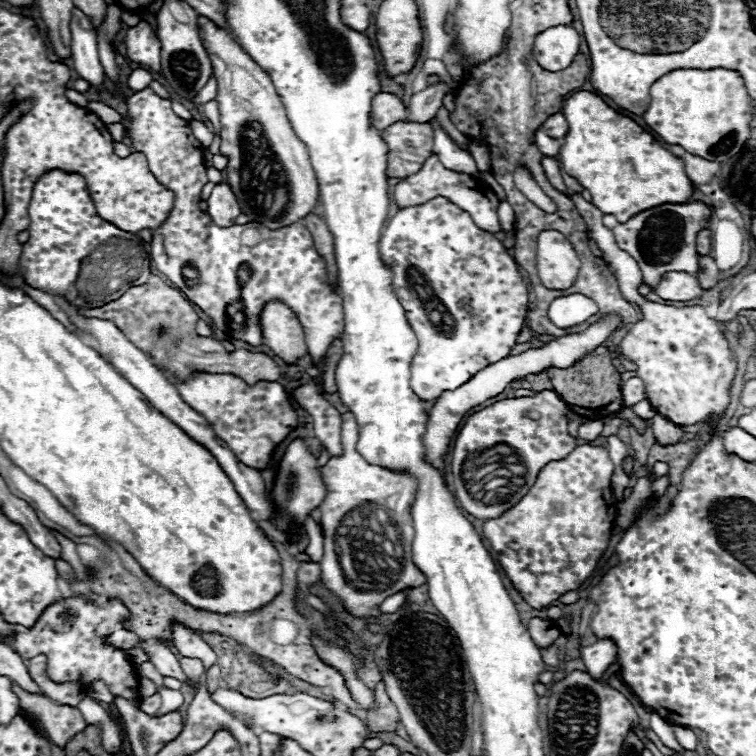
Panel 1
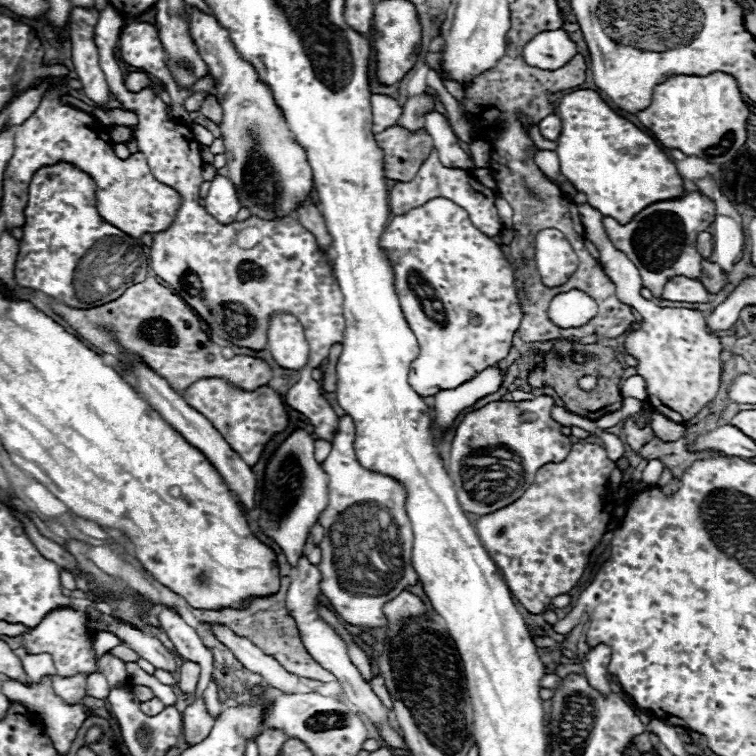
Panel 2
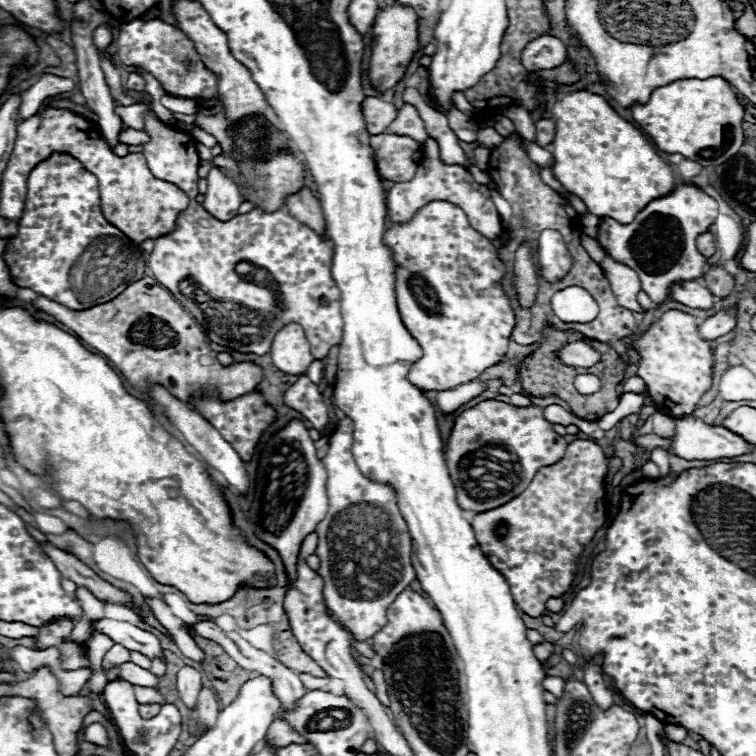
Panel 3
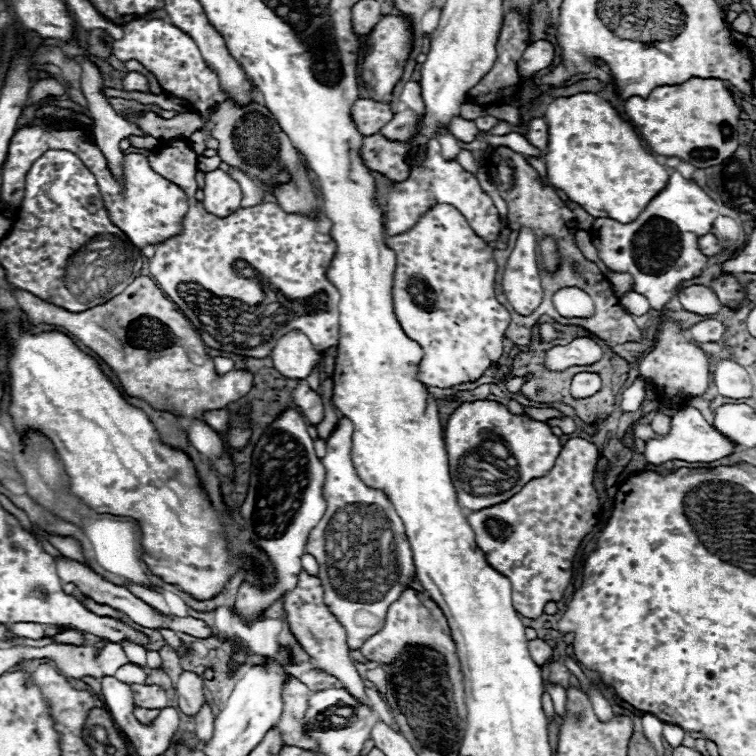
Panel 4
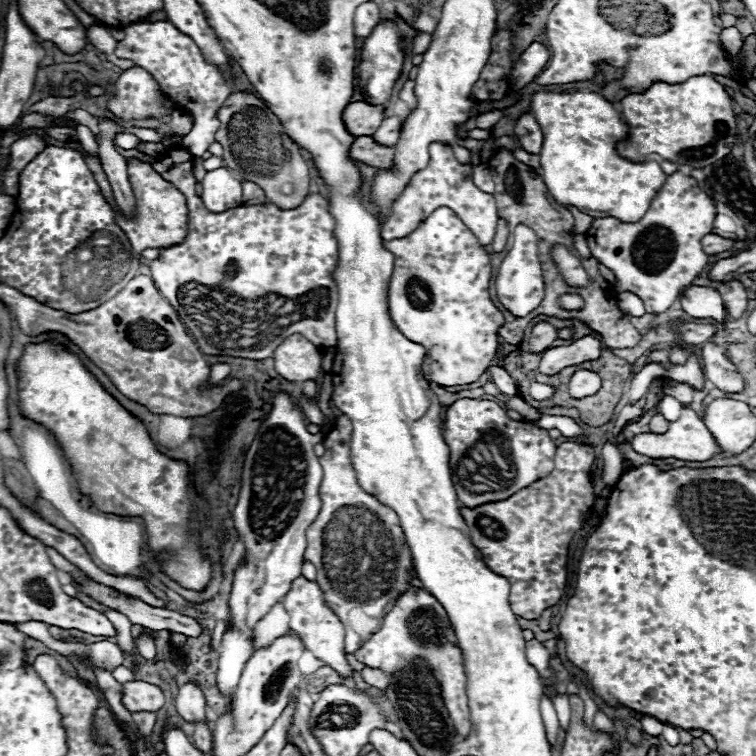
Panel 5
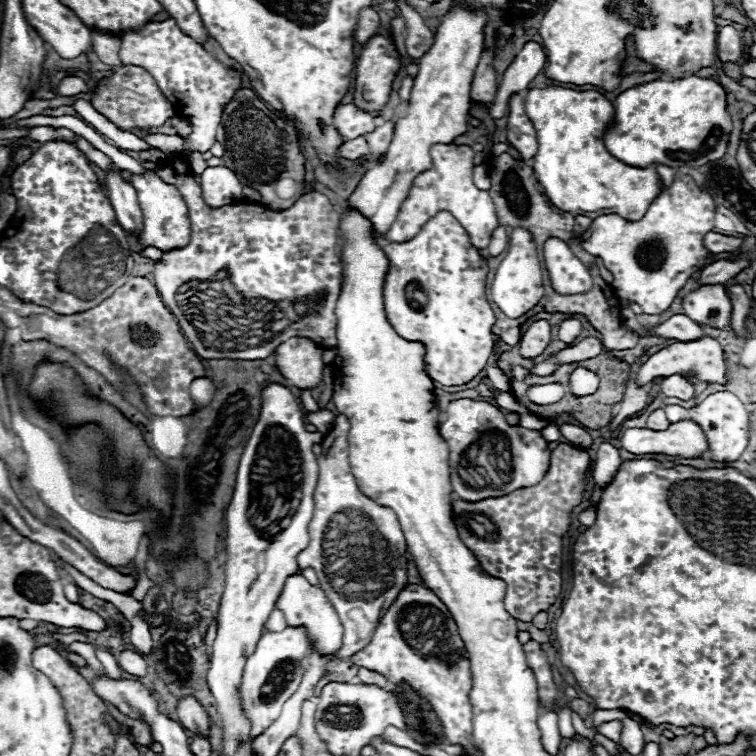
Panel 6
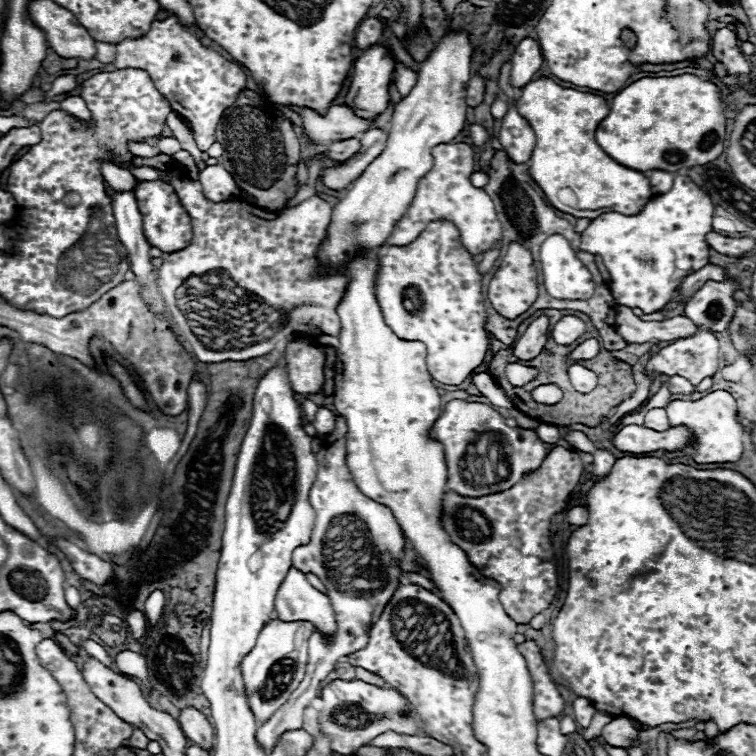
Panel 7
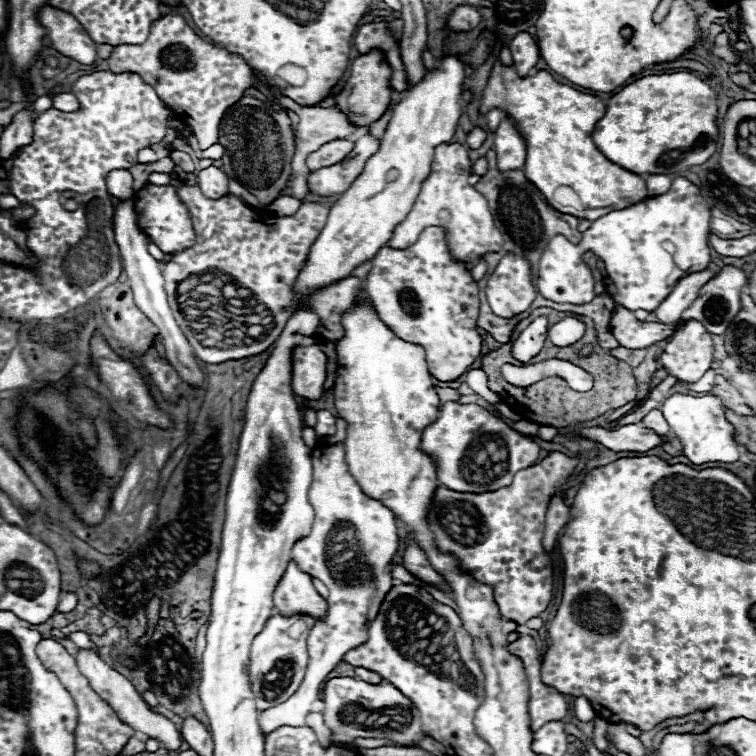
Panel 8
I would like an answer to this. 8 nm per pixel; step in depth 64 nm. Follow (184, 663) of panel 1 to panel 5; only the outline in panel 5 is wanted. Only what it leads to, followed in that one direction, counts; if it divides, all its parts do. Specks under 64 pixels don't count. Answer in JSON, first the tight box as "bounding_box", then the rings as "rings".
{"bounding_box":[176,682,206,722],"rings":[[[186,682],[184,686],[178,688],[176,710],[178,710],[178,714],[186,722],[198,722],[198,720],[202,720],[206,716],[204,708],[206,708],[206,700],[204,700],[204,694],[200,690],[200,684]]]}

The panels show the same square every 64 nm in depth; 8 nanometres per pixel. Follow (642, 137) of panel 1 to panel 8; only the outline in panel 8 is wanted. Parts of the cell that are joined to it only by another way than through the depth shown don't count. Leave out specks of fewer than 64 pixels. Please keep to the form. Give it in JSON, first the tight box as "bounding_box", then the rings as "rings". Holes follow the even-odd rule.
{"bounding_box":[480,64,648,220],"rings":[[[496,64],[482,94],[480,108],[482,112],[502,108],[518,122],[518,128],[526,136],[528,146],[524,174],[556,210],[576,218],[596,220],[612,210],[624,210],[648,198],[644,178],[640,174],[628,172],[626,168],[620,168],[618,164],[612,164],[592,142],[594,126],[606,112],[606,106],[598,96],[578,92],[566,84],[558,84],[544,70],[536,72],[536,76],[518,78],[514,66],[506,68]],[[560,186],[570,186],[578,194],[578,208],[562,206],[554,200],[554,192]]]}

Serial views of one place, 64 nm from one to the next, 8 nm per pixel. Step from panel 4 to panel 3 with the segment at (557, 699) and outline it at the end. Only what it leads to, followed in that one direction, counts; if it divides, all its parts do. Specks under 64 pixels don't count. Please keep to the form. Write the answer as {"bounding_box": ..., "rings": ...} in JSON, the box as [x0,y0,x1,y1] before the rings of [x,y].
{"bounding_box":[542,676,564,698],"rings":[[[546,676],[544,682],[542,682],[542,686],[544,686],[548,692],[552,692],[556,698],[560,698],[560,696],[562,696],[562,690],[564,690],[564,680],[558,678],[558,676]]]}

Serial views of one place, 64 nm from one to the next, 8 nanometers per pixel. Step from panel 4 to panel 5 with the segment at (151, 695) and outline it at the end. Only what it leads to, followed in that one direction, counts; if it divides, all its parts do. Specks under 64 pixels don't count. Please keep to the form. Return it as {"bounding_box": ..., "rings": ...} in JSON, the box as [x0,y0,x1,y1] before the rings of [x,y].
{"bounding_box":[122,680,166,712],"rings":[[[140,680],[126,682],[122,686],[124,686],[122,702],[130,712],[156,712],[166,702],[166,696],[160,686],[146,684]]]}

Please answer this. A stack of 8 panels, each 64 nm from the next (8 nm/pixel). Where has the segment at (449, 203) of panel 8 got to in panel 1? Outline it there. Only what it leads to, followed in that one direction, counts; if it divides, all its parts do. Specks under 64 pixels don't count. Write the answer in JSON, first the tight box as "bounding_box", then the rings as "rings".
{"bounding_box":[394,154,502,234],"rings":[[[434,154],[424,162],[424,166],[416,174],[404,178],[396,186],[394,196],[396,196],[396,202],[398,202],[400,208],[418,206],[418,204],[424,204],[424,202],[428,202],[428,200],[432,200],[436,196],[444,196],[444,198],[452,200],[458,208],[464,208],[464,212],[468,212],[472,216],[472,220],[474,220],[474,224],[478,228],[482,228],[486,232],[492,232],[492,234],[496,234],[496,232],[502,230],[500,228],[500,222],[498,222],[498,202],[500,200],[496,198],[496,194],[482,180],[478,184],[478,180],[474,180],[468,174],[460,174],[460,172],[454,172],[454,170],[444,168],[440,164],[438,156],[434,156]]]}

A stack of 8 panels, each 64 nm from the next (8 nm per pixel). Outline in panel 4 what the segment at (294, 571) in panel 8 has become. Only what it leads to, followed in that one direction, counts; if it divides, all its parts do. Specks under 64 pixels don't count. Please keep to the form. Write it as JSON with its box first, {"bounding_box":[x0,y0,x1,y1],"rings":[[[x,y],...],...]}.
{"bounding_box":[284,570,372,708],"rings":[[[302,570],[298,576],[296,588],[292,592],[284,594],[284,610],[288,616],[288,626],[290,626],[292,634],[296,636],[298,644],[302,646],[302,650],[308,652],[316,660],[320,670],[332,674],[336,680],[342,682],[344,688],[348,688],[348,692],[352,692],[352,696],[356,696],[356,700],[360,700],[362,704],[368,704],[368,708],[372,708],[372,704],[368,702],[368,696],[366,696],[362,676],[358,674],[358,670],[350,658],[346,630],[342,628],[342,624],[336,620],[336,616],[324,604],[322,592],[324,592],[322,580],[318,576],[310,576],[306,570]]]}

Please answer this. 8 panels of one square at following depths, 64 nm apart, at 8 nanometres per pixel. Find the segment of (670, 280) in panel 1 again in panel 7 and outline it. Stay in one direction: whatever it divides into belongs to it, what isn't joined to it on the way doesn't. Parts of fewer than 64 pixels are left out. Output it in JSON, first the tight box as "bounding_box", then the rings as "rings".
{"bounding_box":[684,282,734,332],"rings":[[[706,282],[698,292],[690,296],[684,306],[684,316],[690,318],[698,326],[706,326],[708,330],[722,332],[728,328],[734,312],[734,282]]]}

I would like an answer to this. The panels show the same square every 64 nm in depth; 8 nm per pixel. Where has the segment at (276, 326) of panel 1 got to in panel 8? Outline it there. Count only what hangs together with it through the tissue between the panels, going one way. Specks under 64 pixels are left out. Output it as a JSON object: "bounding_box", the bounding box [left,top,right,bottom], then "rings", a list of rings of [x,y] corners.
{"bounding_box":[292,344,326,400],"rings":[[[318,344],[296,346],[292,352],[292,390],[308,400],[318,400],[326,382],[326,354]]]}

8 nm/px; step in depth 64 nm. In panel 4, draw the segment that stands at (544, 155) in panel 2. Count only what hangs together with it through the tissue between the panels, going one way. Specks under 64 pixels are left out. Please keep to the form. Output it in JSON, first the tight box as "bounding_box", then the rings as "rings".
{"bounding_box":[482,132,544,156],"rings":[[[482,132],[482,140],[488,144],[488,146],[508,146],[512,148],[514,152],[520,152],[524,156],[544,156],[538,148],[534,148],[522,134],[518,132],[512,132],[512,134],[506,134],[506,136],[494,136],[494,134],[488,134],[488,132]]]}

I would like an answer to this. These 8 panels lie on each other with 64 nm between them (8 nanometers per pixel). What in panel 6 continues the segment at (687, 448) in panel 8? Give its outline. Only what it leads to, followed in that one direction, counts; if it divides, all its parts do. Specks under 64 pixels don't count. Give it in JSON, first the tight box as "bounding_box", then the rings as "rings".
{"bounding_box":[664,392,752,462],"rings":[[[716,392],[716,394],[708,396],[704,402],[700,402],[696,408],[682,408],[678,404],[668,404],[668,406],[664,406],[664,412],[670,422],[692,418],[704,430],[708,444],[710,444],[710,456],[712,456],[710,460],[734,462],[740,458],[744,448],[748,446],[748,438],[750,438],[750,430],[752,430],[750,416],[748,416],[748,410],[744,408],[744,404],[730,392]]]}

